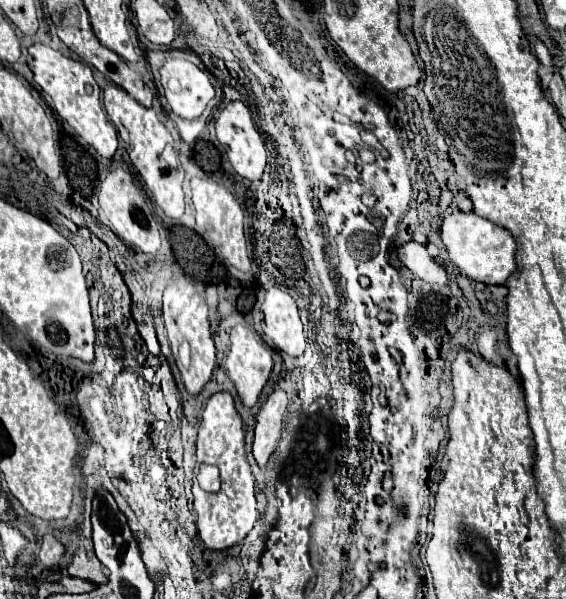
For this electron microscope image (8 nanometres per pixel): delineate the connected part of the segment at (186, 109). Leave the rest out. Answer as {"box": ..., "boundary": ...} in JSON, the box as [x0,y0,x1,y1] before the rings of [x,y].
{"box":[161,58,215,120],"boundary":[[[169,58],[161,68],[161,84],[171,110],[187,120],[199,118],[215,96],[209,76],[193,62]]]}

